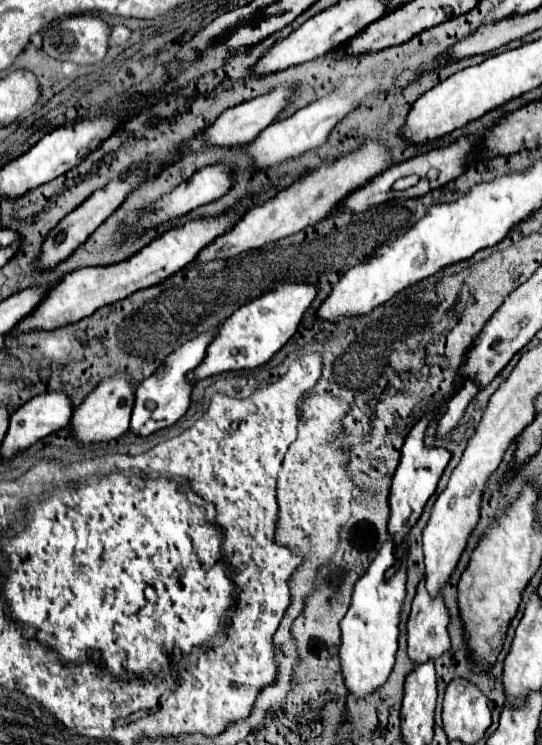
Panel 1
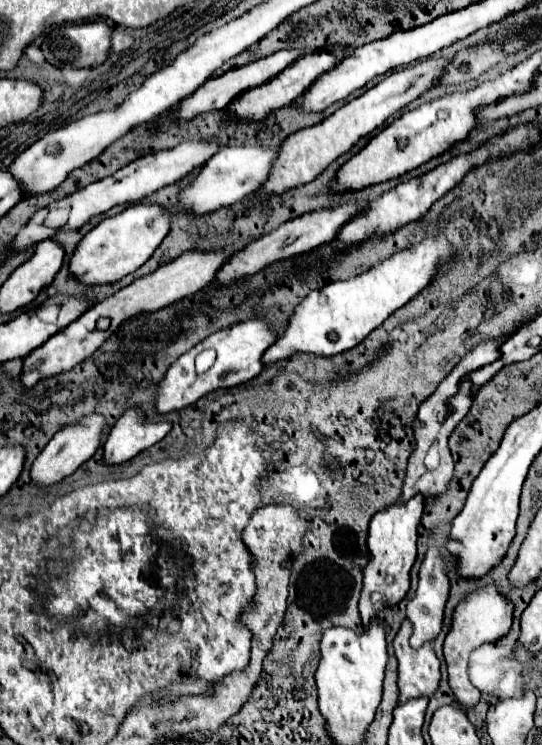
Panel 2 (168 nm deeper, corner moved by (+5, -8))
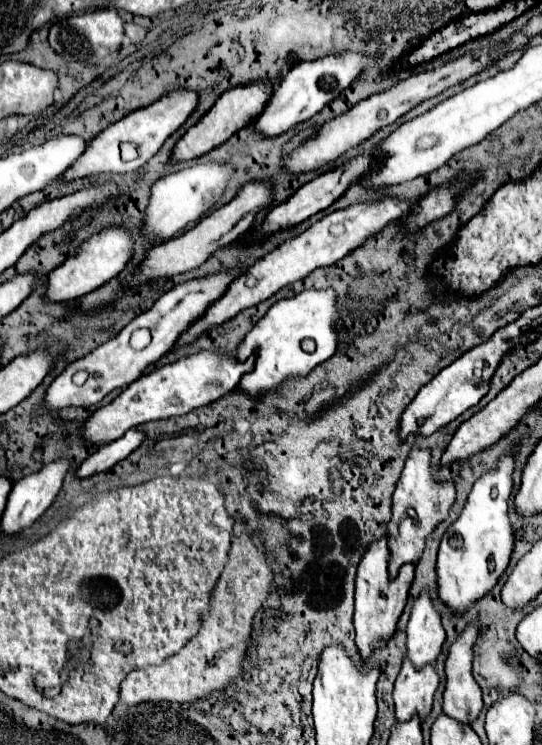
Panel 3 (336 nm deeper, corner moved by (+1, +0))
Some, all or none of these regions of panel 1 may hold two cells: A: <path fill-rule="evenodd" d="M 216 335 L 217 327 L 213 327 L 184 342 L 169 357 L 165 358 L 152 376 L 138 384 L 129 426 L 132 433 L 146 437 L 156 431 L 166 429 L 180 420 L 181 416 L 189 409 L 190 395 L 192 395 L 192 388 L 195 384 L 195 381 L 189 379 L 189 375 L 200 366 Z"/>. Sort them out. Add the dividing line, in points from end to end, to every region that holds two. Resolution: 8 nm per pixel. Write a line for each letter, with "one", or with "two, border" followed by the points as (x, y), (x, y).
A: one

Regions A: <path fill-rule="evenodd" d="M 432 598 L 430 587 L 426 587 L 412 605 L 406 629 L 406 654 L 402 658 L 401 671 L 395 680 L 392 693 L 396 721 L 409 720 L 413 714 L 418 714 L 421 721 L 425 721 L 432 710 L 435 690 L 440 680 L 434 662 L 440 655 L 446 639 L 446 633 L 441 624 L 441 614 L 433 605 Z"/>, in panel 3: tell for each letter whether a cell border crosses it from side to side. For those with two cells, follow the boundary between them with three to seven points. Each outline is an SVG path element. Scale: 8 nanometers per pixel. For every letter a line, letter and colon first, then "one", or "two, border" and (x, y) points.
A: two, border (407, 653), (407, 657), (418, 668), (426, 662), (433, 663)

